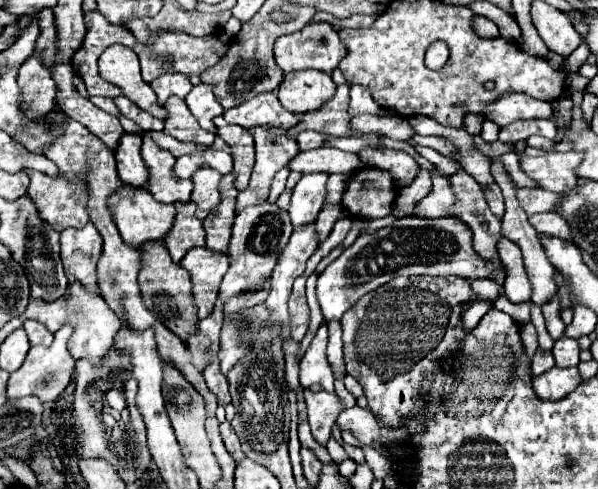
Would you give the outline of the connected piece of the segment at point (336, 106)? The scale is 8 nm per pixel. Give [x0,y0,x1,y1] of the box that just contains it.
[288,84,350,138]

